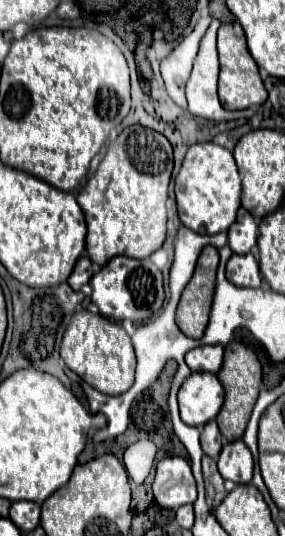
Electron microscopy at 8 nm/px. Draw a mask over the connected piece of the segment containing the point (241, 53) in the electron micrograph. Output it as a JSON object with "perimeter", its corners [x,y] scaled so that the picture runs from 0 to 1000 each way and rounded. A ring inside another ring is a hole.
{"perimeter":[[[839,41],[775,45],[761,63],[761,93],[768,93],[768,187],[796,205],[860,205],[874,198],[909,198],[937,183],[937,168],[923,160],[923,149],[909,142],[909,127],[888,112],[888,104],[867,93],[860,60]]]}

